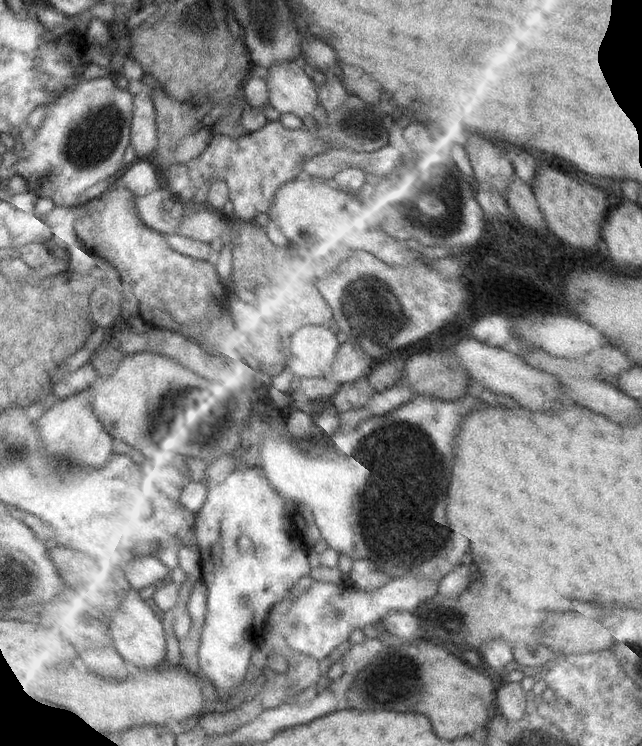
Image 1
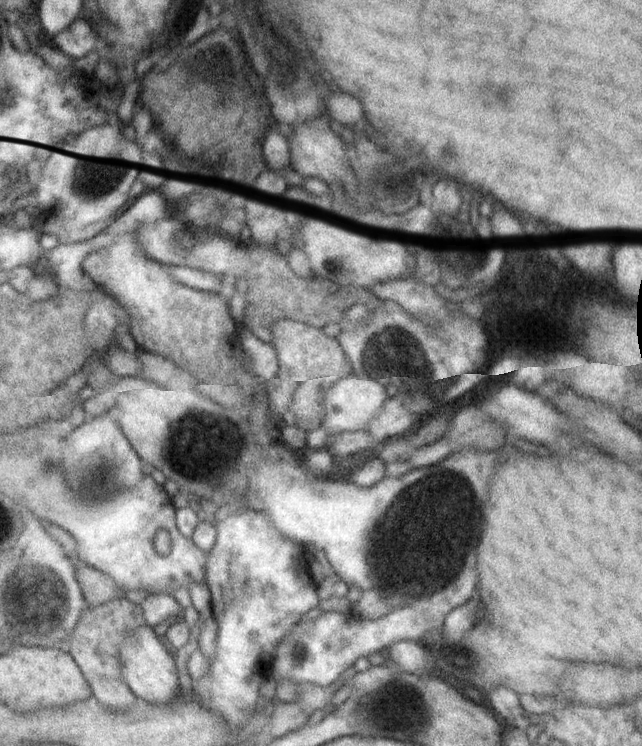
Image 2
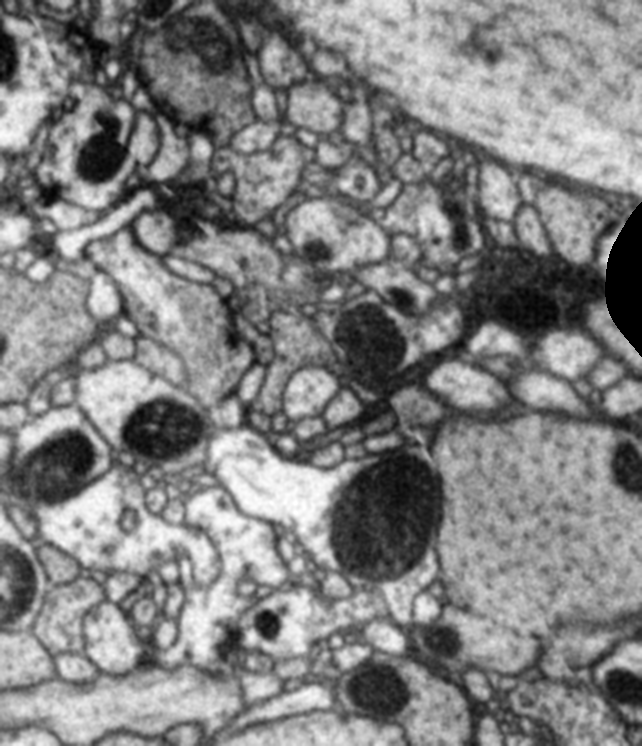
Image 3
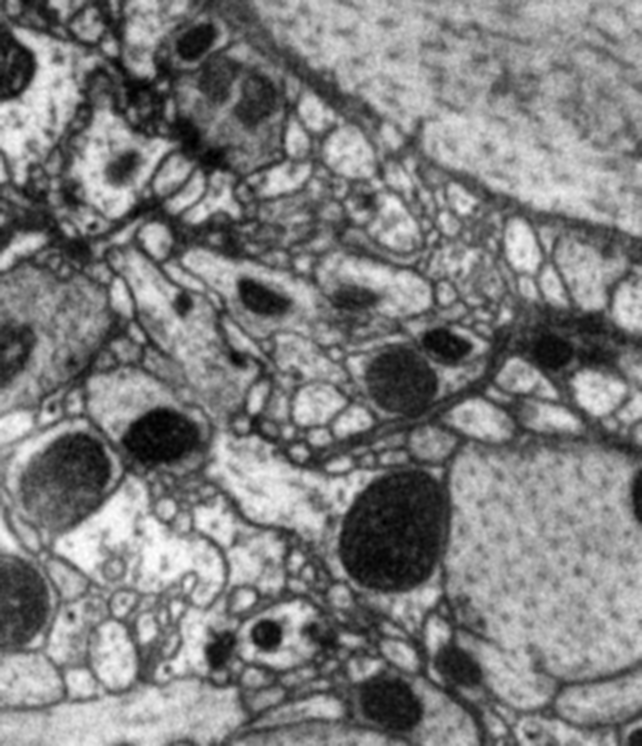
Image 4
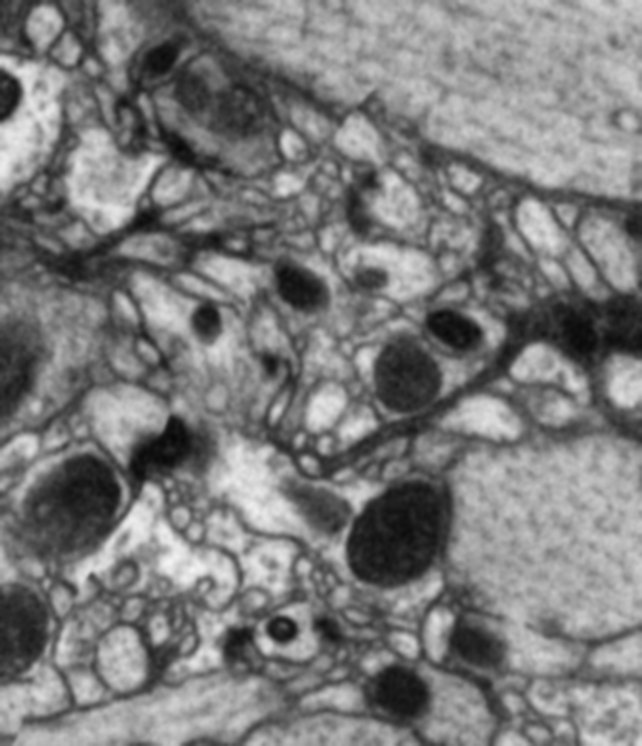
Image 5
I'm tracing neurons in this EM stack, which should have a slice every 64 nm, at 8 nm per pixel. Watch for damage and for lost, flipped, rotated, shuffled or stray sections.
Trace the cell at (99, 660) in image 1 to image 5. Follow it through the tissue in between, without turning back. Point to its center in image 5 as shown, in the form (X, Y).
(86, 690)

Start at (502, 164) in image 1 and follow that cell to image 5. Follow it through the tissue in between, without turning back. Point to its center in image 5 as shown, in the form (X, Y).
(542, 232)

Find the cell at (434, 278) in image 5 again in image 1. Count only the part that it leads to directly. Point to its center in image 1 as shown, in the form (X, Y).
(309, 213)

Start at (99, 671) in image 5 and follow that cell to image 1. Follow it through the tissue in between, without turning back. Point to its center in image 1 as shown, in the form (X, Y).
(138, 636)

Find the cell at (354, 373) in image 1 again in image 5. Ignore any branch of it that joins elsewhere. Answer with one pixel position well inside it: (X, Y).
(359, 422)

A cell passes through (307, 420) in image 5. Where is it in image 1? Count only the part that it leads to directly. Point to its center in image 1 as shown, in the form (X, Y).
(313, 351)

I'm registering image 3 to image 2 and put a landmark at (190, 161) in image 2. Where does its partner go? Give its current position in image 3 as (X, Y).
(180, 115)

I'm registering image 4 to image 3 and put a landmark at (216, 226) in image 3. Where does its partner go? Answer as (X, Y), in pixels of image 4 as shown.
(226, 256)

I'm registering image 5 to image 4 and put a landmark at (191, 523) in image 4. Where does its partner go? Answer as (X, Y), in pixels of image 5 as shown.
(204, 532)

